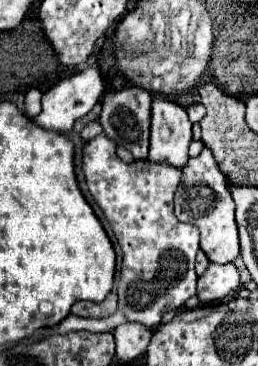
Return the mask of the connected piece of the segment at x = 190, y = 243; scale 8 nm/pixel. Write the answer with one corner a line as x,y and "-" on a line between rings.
99,134
97,138
89,140
83,146
81,168
85,174
87,190
93,196
93,200
97,202
97,206
103,210
107,222
113,228
113,234
115,234
119,246
121,246
121,252
123,252
121,278
119,278
119,286
117,286
119,308
115,314
109,314
99,320
83,320
83,318
69,314
61,324
43,328
43,330
35,332
31,338
27,336
25,340
21,340
21,344
33,344
51,334
67,334
67,332
81,332
81,330
113,332
113,328
117,328
119,324
125,324
125,322
139,322
147,328
155,328
155,326
159,326
165,312
181,308
187,298
195,296
195,284
197,284
195,256
199,252
199,230
193,224
181,224
173,214
173,194
179,186
181,170
171,168
169,164
155,164
151,160
135,160
135,162
127,164
117,158
115,144
105,134

